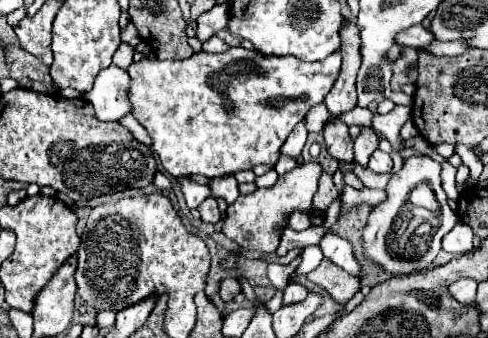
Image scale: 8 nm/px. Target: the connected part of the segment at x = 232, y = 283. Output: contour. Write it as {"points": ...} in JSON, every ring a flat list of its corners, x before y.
{"points":[[226,278,220,282,220,296,222,300,234,300,234,296,240,292,240,284,236,278]]}

